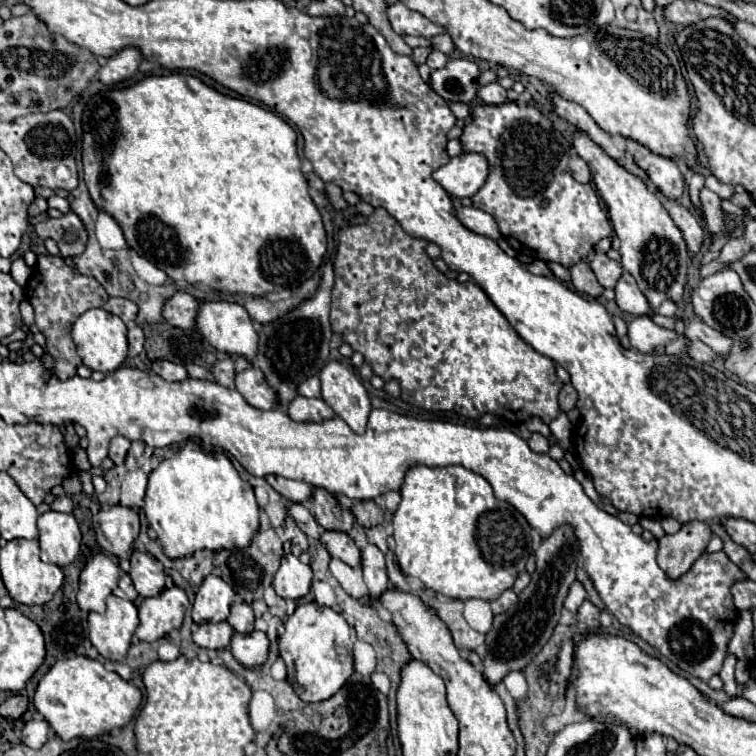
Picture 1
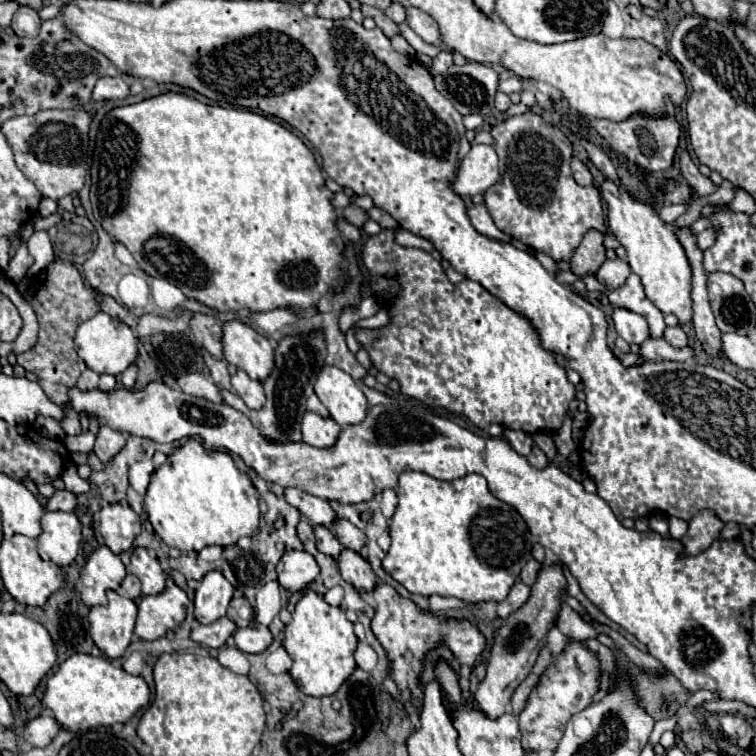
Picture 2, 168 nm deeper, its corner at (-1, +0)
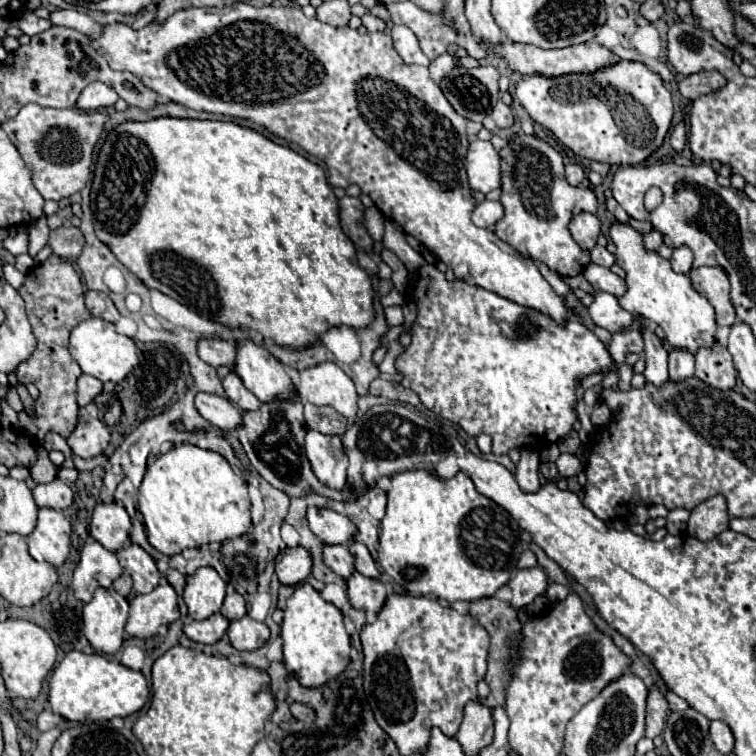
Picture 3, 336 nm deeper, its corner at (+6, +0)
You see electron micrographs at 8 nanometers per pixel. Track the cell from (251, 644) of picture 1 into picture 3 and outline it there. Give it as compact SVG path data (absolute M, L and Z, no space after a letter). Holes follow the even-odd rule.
M245 615L237 621L231 621L227 637L237 651L253 651L269 641L269 629L265 623L259 623L249 615Z

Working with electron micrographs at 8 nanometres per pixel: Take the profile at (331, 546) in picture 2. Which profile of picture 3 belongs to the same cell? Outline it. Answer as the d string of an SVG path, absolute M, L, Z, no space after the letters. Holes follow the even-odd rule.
M323 545L323 561L325 565L335 571L341 577L349 577L355 567L353 567L353 557L345 545Z

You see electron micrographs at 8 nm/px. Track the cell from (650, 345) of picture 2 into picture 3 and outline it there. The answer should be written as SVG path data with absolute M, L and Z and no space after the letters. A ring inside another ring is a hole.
M631 327L631 331L613 335L613 341L609 345L609 353L617 367L619 363L625 363L625 353L641 353L641 351L643 351L641 335L635 333L635 327Z

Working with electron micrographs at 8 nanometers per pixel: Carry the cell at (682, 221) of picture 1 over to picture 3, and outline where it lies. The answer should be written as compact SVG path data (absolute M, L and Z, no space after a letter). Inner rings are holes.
M715 341L711 347L699 347L695 353L695 377L717 389L731 389L737 379L727 347Z

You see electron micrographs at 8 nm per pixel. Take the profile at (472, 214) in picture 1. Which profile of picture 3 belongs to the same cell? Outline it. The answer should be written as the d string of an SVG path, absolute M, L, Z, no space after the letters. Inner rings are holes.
M483 201L473 209L473 223L477 227L491 229L503 215L503 207L499 201Z

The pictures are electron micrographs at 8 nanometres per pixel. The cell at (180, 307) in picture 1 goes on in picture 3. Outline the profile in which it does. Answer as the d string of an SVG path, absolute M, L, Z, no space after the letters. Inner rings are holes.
M203 337L197 343L197 353L211 367L219 367L219 365L231 367L235 361L235 343L219 337L209 337L209 339Z

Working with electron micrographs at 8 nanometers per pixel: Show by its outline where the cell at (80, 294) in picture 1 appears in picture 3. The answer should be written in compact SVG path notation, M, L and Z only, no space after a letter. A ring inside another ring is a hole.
M51 255L45 263L35 265L27 273L23 287L19 289L19 295L25 301L27 317L37 339L37 347L27 361L19 363L15 375L21 383L33 383L41 393L35 401L37 418L21 411L18 413L19 427L35 437L35 440L40 438L40 431L41 435L55 431L63 439L67 439L77 425L79 407L75 403L75 381L81 375L79 365L69 355L69 333L77 323L91 317L83 301L83 285L77 271L69 263L61 261L57 255Z

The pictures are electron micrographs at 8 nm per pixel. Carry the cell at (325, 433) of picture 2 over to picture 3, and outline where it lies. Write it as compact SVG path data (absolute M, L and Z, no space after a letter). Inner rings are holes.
M309 429L305 435L305 449L317 479L331 489L343 491L347 459L341 439L337 435L325 435L321 431Z

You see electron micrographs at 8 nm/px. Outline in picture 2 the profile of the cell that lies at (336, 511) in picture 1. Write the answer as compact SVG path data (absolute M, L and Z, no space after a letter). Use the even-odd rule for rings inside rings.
M336 519L336 523L332 525L332 531L346 549L360 553L360 549L366 545L366 535L346 519Z

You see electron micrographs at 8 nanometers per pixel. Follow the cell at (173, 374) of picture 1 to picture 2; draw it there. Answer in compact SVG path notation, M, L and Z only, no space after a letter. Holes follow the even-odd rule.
M188 373L182 377L182 381L178 383L180 389L192 397L200 397L200 399L208 399L210 403L224 403L224 397L220 393L220 389L206 379L200 373Z

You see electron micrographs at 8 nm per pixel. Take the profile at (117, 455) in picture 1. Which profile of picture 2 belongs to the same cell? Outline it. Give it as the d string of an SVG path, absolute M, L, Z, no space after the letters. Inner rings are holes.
M102 425L96 433L96 443L94 443L94 453L96 457L102 461L102 463L108 463L126 443L126 435L108 427L108 425Z

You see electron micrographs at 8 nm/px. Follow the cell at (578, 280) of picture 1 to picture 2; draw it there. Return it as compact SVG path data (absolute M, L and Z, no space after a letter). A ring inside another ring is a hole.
M588 231L576 249L572 257L572 271L576 275L588 275L600 269L600 265L606 261L604 255L604 233L600 231Z

